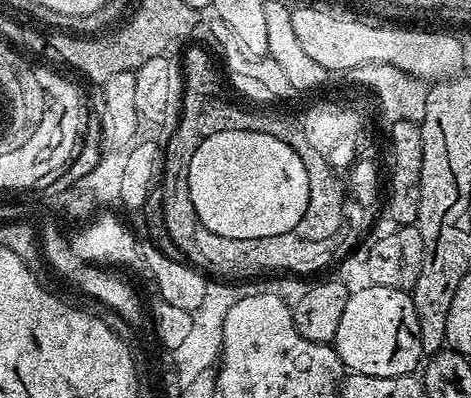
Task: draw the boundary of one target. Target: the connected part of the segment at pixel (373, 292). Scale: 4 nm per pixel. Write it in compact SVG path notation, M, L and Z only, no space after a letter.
M369 284L350 291L339 330L331 341L342 365L350 373L358 372L375 378L407 376L418 371L423 360L419 338L419 318L415 314L409 292L391 290L387 286Z

